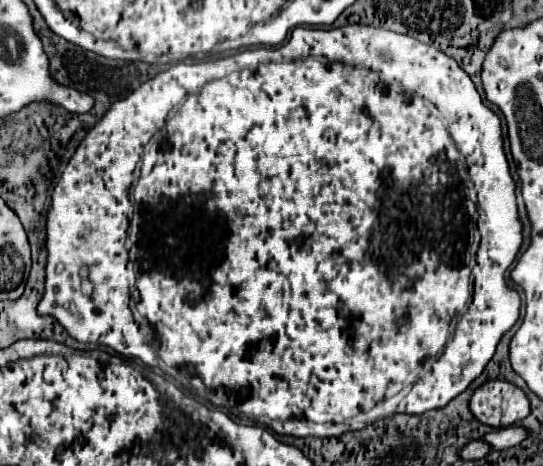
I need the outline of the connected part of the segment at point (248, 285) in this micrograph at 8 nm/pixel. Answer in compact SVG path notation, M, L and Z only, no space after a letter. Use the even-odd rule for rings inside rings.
M348 24L344 28L334 28L334 30L326 29L309 29L297 27L295 28L289 40L285 46L280 48L260 48L260 50L246 50L246 52L240 52L240 54L234 54L234 56L228 56L228 58L220 58L220 60L212 60L212 62L198 62L198 64L176 64L172 68L168 68L166 72L160 72L158 76L150 78L148 82L144 82L138 90L134 90L130 96L126 96L124 100L120 102L114 102L114 106L110 106L110 110L104 114L104 118L86 134L86 138L80 142L80 146L76 148L72 160L68 162L64 174L60 176L54 192L52 192L52 208L48 212L48 266L46 266L46 292L44 292L44 298L40 300L38 304L38 312L40 314L50 314L54 316L66 330L68 334L78 340L78 342L88 342L88 344L104 344L104 346L110 346L112 350L116 350L118 354L122 356L132 356L132 358L140 358L142 362L151 368L159 368L166 374L158 374L162 376L166 386L172 386L176 392L180 392L184 396L184 385L190 385L192 388L196 388L196 392L200 394L200 398L206 396L208 402L212 402L214 406L226 406L228 412L232 414L232 406L241 406L241 408L248 408L248 416L254 418L253 420L265 423L275 433L279 435L288 436L340 436L342 432L348 432L348 430L362 430L364 426L380 420L380 418L388 418L392 414L398 414L398 412L408 412L408 414L424 414L428 410L434 410L434 408L442 408L446 406L450 400L454 400L458 394L462 394L480 374L482 370L486 368L486 364L490 362L490 358L494 356L496 352L496 346L500 342L500 338L518 322L520 318L520 296L518 292L508 284L506 280L506 270L512 266L516 254L520 252L520 246L522 246L522 220L518 216L518 204L516 204L516 184L510 176L510 166L508 166L508 160L506 160L506 154L504 154L504 138L502 138L502 128L500 128L500 118L482 104L482 98L476 90L476 86L472 84L470 76L458 66L458 62L450 56L446 56L444 52L436 50L434 46L430 44L424 44L416 38L410 38L410 36L404 36L404 34L398 34L398 32L392 32L392 30L384 30L384 28L374 28L374 26L364 26L364 24ZM132 188L131 200L133 204L133 213L127 213L131 211L131 203L129 200L130 192ZM136 216L136 222L138 222L138 254L136 254L136 262L138 262L138 280L129 280L128 286L128 250L124 246L124 240L127 238L127 230L130 226L130 222ZM82 268L88 268L88 280L94 284L94 290L92 294L84 294L82 292L82 276L80 276L80 270ZM130 301L136 301L136 307L130 310Z

